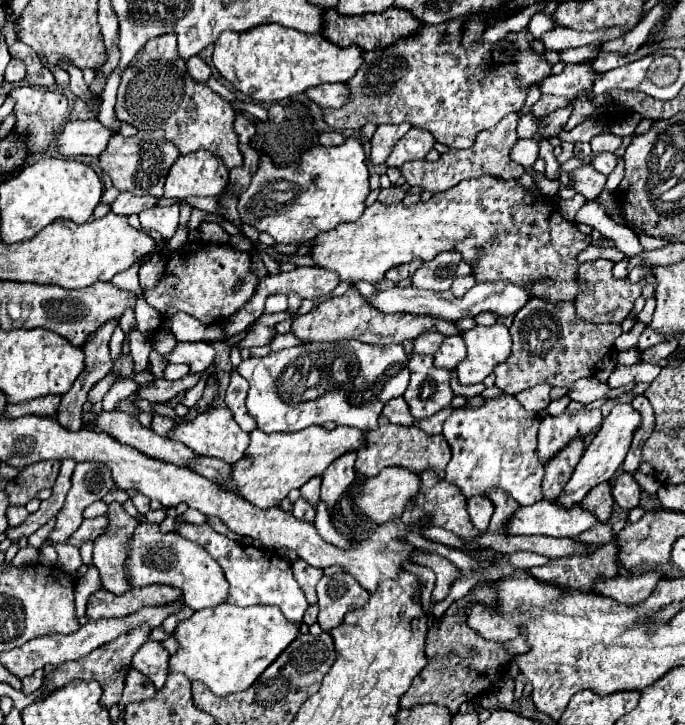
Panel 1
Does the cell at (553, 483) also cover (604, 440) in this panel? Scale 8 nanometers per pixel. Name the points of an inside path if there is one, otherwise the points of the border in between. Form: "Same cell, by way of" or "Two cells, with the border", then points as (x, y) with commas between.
Two cells, with the border (554, 501), (568, 483), (573, 469), (576, 468), (576, 464), (582, 459), (587, 448), (587, 442)

